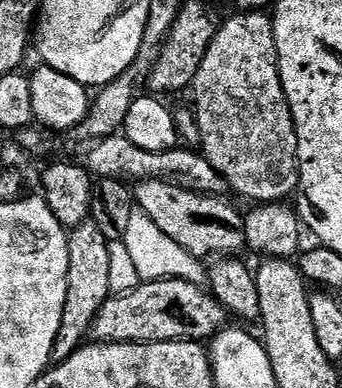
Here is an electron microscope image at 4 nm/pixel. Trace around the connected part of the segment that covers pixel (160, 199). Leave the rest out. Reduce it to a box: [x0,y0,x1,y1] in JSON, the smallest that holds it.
[132,180,243,260]

